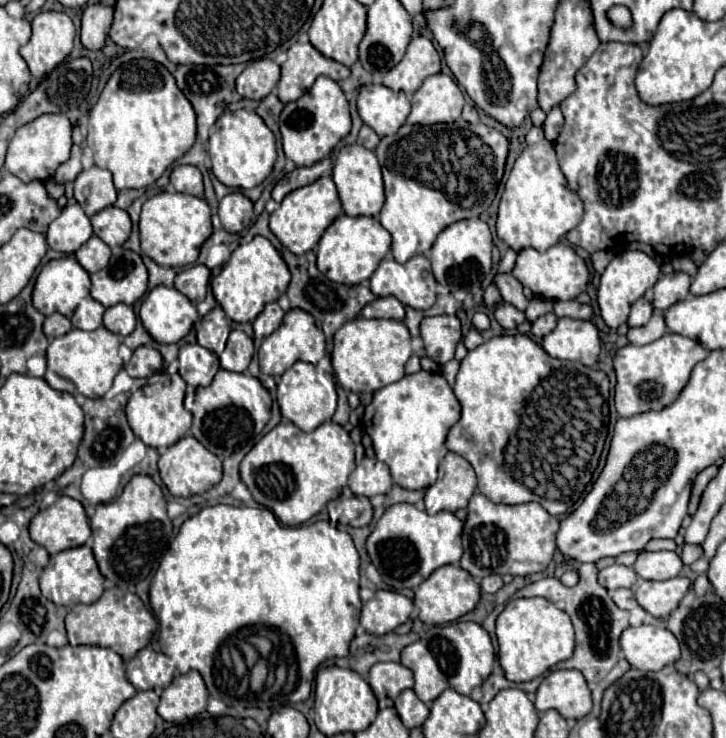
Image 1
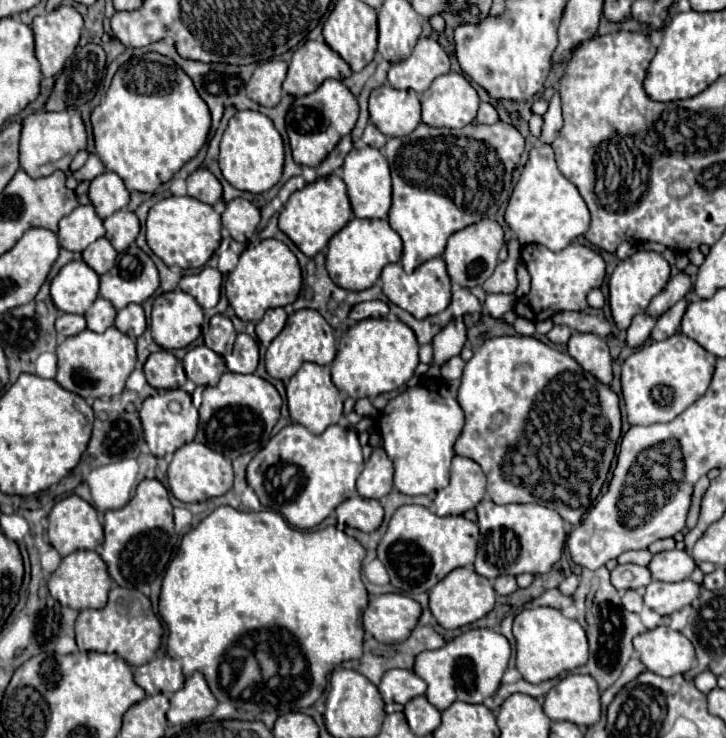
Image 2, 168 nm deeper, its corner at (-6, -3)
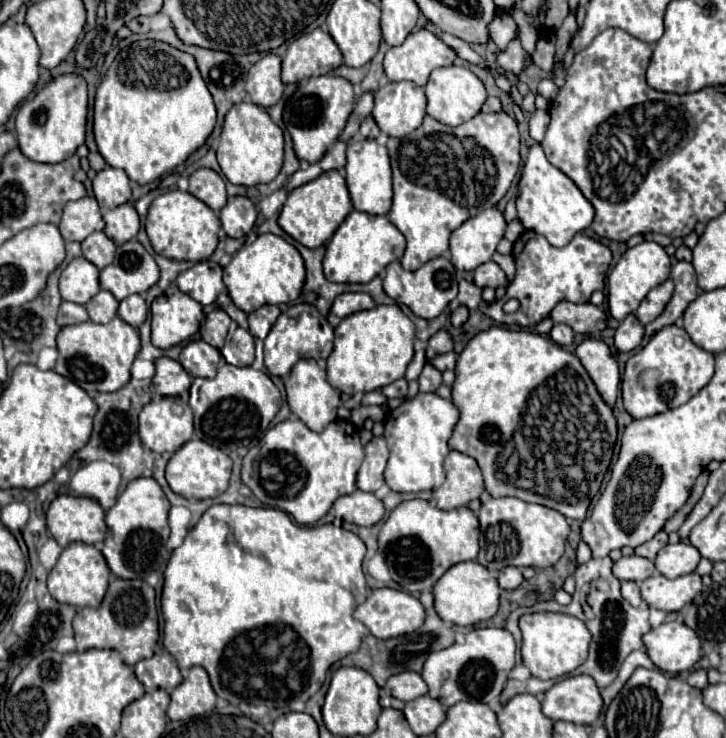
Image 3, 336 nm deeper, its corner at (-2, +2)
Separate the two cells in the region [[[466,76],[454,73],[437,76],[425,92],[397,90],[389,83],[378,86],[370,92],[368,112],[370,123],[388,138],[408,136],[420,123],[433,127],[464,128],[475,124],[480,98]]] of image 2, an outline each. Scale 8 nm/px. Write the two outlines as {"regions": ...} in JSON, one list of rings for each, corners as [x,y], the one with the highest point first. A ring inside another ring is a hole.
{"regions":[[[[452,71],[437,76],[431,86],[420,94],[422,123],[427,124],[427,126],[454,129],[475,124],[480,98],[474,86],[466,76]]],[[[389,83],[370,92],[370,123],[388,138],[408,136],[422,123],[420,94],[413,90],[397,90]]]]}

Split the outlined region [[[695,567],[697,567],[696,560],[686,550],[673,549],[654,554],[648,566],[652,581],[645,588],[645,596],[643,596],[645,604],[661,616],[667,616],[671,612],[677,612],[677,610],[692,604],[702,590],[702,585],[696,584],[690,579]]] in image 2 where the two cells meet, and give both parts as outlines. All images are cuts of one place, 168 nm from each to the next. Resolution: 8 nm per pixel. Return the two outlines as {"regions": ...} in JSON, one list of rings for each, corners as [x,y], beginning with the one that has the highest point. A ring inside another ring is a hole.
{"regions":[[[[673,549],[654,554],[648,569],[651,571],[652,579],[675,583],[690,578],[695,567],[696,560],[688,551]]],[[[690,578],[681,582],[667,583],[652,579],[645,588],[645,604],[653,608],[657,614],[667,616],[677,612],[695,601],[702,590],[702,585],[696,584]]]]}

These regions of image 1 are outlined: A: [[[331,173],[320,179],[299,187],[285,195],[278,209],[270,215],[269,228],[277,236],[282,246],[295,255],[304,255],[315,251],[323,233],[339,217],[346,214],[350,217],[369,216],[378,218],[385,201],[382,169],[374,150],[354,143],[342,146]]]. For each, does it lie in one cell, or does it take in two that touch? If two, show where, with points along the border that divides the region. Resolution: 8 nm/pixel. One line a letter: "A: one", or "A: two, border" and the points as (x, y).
A: two, border (330, 174), (337, 193), (343, 212)

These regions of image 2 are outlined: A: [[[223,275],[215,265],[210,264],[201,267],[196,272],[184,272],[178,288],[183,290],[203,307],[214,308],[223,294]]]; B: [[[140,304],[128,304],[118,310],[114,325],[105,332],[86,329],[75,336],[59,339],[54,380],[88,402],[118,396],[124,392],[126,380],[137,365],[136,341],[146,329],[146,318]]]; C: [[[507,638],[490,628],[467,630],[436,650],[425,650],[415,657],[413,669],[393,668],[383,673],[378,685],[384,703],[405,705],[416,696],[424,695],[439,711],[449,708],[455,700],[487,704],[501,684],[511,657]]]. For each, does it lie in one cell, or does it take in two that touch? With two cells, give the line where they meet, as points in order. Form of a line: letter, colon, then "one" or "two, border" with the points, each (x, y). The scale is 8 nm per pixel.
A: one
B: two, border (114, 324), (120, 331), (135, 341)
C: two, border (411, 669), (426, 683), (424, 694)

